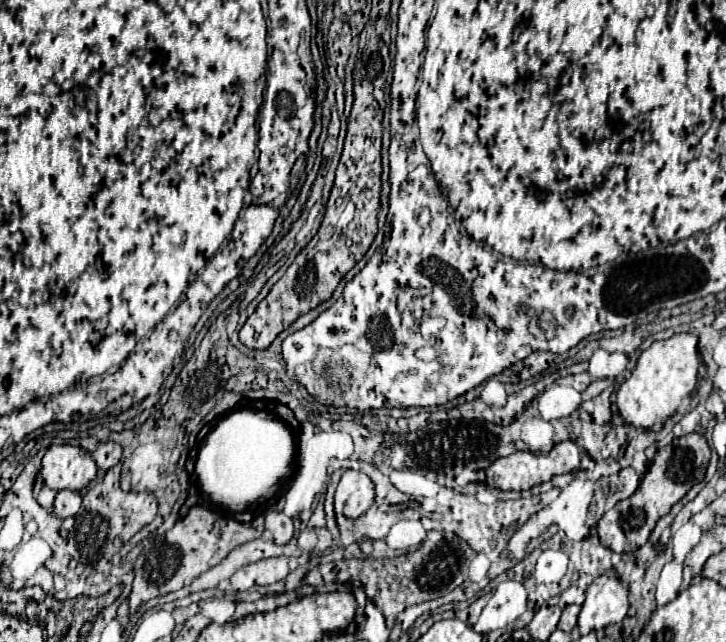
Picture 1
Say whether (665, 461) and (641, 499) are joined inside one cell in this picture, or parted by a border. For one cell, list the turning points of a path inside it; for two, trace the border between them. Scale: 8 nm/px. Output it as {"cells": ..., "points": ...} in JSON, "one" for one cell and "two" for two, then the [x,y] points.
{"cells":"one","points":[[658,482]]}

